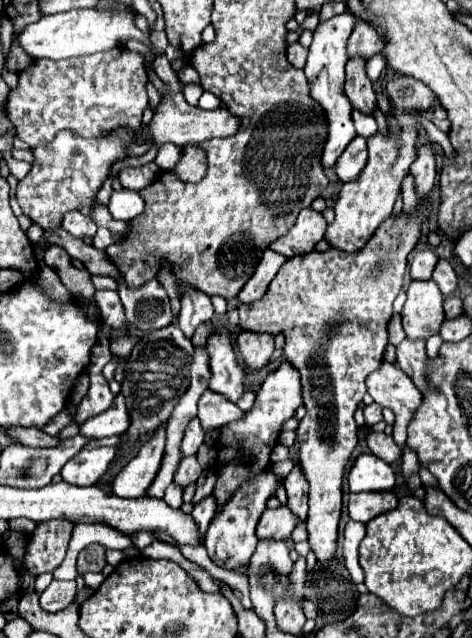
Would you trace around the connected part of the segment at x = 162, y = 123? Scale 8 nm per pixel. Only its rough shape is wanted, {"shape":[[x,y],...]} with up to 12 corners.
{"shape":[[166,55],[154,73],[170,85],[144,141],[202,143],[230,137],[240,117],[190,107]]}

